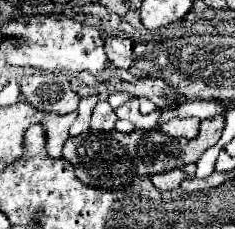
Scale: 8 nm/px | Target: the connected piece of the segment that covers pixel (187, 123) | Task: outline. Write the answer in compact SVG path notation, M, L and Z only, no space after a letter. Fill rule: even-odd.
M174 118L158 126L160 132L168 136L178 136L178 138L198 136L198 128L200 128L200 118Z

